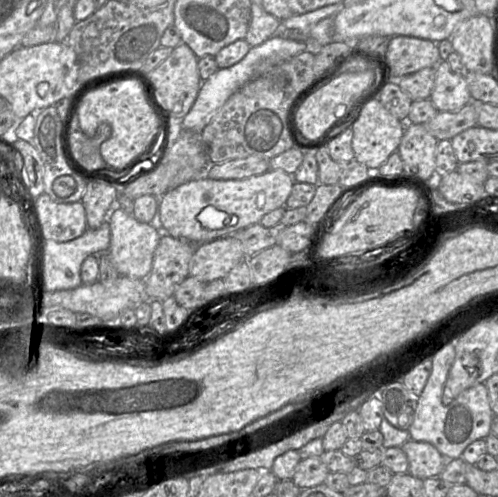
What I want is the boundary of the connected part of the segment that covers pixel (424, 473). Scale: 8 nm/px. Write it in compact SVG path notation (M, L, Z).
M409 439L401 446L408 460L408 473L424 480L438 477L446 459L430 443Z

